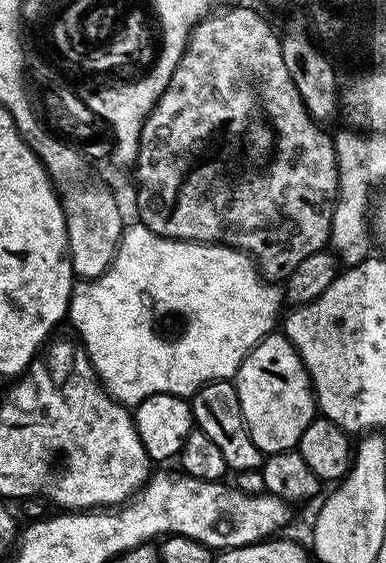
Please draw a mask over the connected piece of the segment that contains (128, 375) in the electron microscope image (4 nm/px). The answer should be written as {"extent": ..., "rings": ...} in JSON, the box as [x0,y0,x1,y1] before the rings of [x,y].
{"extent":[68,223,283,407],"rings":[[[140,223],[133,224],[127,224],[123,228],[118,250],[108,267],[108,271],[104,271],[104,275],[99,277],[79,280],[70,291],[68,325],[71,325],[78,332],[76,334],[77,340],[85,349],[94,368],[94,374],[97,375],[102,386],[106,388],[106,394],[122,405],[136,407],[152,395],[167,393],[168,395],[189,398],[201,385],[206,385],[210,381],[228,381],[237,377],[240,363],[250,354],[251,349],[257,347],[269,333],[275,332],[277,325],[274,324],[277,321],[279,324],[280,314],[283,312],[283,290],[277,284],[267,283],[262,274],[259,273],[254,260],[247,253],[233,249],[231,245],[216,245],[209,241],[177,241],[156,235]]]}

